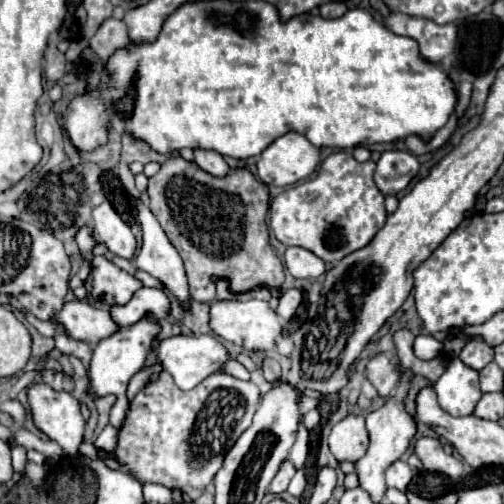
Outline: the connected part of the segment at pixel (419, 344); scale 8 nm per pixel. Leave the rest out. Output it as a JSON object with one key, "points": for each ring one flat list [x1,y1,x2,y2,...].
{"points":[[418,335,414,339,414,354,422,360,431,360,443,351,443,343,430,335]]}

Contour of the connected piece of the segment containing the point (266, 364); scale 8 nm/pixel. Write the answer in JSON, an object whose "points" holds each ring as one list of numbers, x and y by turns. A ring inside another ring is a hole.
{"points":[[265,358,263,364,261,364,261,370,263,370,263,376,267,382,279,382,281,380,281,366,277,360,273,358]]}

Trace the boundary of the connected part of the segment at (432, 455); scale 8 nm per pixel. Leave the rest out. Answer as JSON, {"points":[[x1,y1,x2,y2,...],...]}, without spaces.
{"points":[[419,438,415,444,415,454,429,472,445,474,451,480,459,480,463,476,463,462,453,454,447,454,437,438]]}

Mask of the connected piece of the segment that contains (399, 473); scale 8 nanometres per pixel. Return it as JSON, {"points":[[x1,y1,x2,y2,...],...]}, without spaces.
{"points":[[397,460,387,468,387,486,393,486,393,488,397,488,401,492,405,492,411,478,413,478,413,470,403,460]]}

